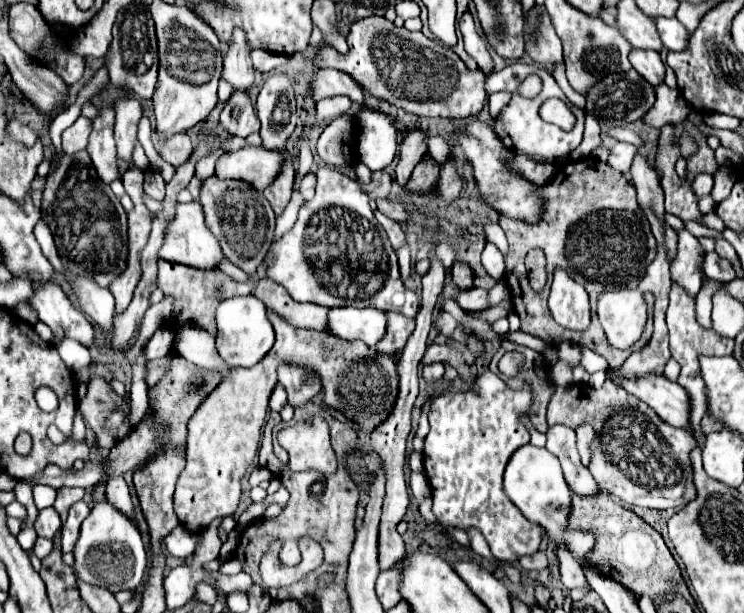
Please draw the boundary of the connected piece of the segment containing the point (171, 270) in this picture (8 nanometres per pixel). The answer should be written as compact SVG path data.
M158 260L158 288L166 294L166 296L174 296L174 312L172 312L172 324L178 322L192 322L200 328L204 328L206 332L210 332L212 336L216 336L216 308L222 300L232 298L232 296L246 296L252 294L256 286L256 280L250 278L244 284L236 284L230 276L226 276L222 270L216 272L204 272L204 270L196 270L196 268L188 268L184 264L176 264L176 262L168 262L168 260Z

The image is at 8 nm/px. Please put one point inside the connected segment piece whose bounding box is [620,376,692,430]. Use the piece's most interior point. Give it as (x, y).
(670, 401)

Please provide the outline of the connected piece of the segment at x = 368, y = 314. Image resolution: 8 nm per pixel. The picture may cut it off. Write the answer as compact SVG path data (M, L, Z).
M332 308L330 332L342 340L362 340L374 346L386 334L386 312L376 308Z

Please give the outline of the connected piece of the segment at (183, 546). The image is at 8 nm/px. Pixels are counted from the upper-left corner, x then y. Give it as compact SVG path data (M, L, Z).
M176 526L172 530L172 534L164 538L164 546L166 546L168 554L172 554L176 558L190 558L194 554L196 542L198 542L198 534L190 534L182 526Z

